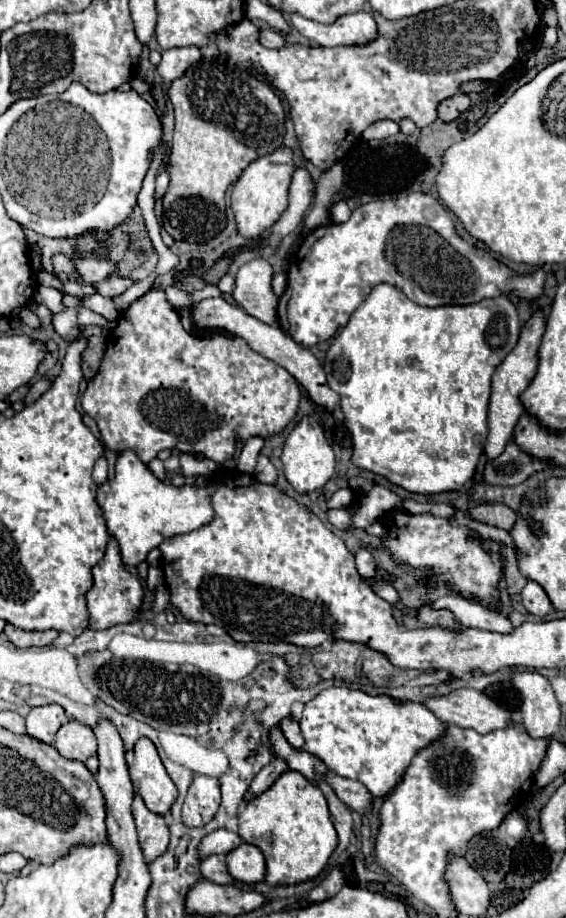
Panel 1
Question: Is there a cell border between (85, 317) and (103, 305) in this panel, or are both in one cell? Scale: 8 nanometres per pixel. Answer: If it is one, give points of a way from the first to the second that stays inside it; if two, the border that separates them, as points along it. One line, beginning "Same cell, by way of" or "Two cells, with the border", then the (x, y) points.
Two cells, with the border (81, 306), (87, 307), (88, 309), (92, 309), (92, 311), (95, 311), (96, 313), (103, 315), (109, 322)

